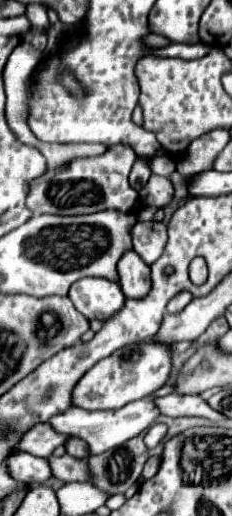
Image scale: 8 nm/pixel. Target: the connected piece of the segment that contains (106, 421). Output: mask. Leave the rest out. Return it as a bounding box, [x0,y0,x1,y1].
[49,399,159,457]

